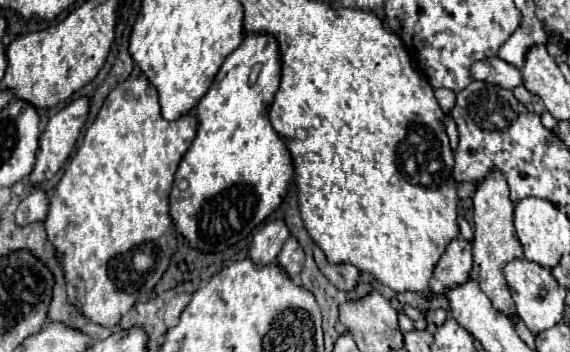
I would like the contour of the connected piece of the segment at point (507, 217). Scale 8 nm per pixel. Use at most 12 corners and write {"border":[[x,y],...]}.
{"border":[[491,172],[473,196],[469,278],[513,318],[505,264],[523,258],[509,186]]}

